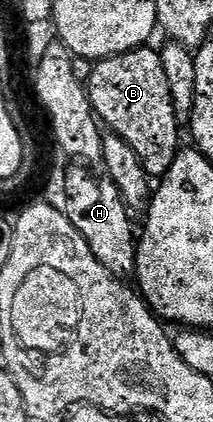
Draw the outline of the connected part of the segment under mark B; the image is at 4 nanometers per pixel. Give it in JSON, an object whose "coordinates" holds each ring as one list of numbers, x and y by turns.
{"coordinates":[[148,49,128,50,97,61,92,75,86,78,86,89,97,119,107,129,109,126,136,153,137,160,144,165,145,175,153,174,153,179,159,180,170,164,174,164,176,152,181,149,182,126,176,118,160,55,155,49]]}

